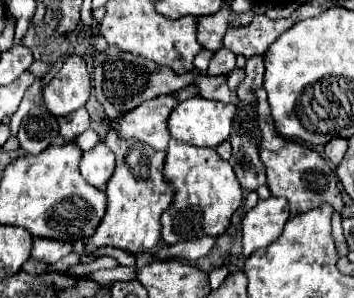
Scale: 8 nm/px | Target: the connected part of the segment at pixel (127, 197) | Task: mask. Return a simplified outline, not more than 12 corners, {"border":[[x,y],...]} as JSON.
{"border":[[103,141],[117,165],[107,213],[85,249],[127,253],[159,241],[173,201],[163,181],[165,151]]}

